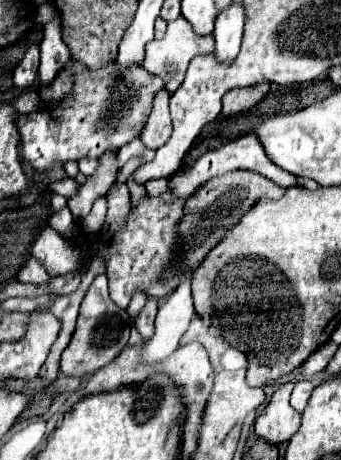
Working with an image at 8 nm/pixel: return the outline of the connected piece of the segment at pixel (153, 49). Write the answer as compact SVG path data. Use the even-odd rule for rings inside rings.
M179 16L177 20L171 20L167 24L167 32L165 32L165 36L161 40L151 40L145 46L145 58L143 58L141 66L151 74L161 76L163 82L167 84L167 90L175 92L183 84L183 78L185 78L185 72L187 72L187 66L189 66L191 58L197 56L197 54L211 54L213 48L215 48L213 36L195 34L191 24L183 16Z

